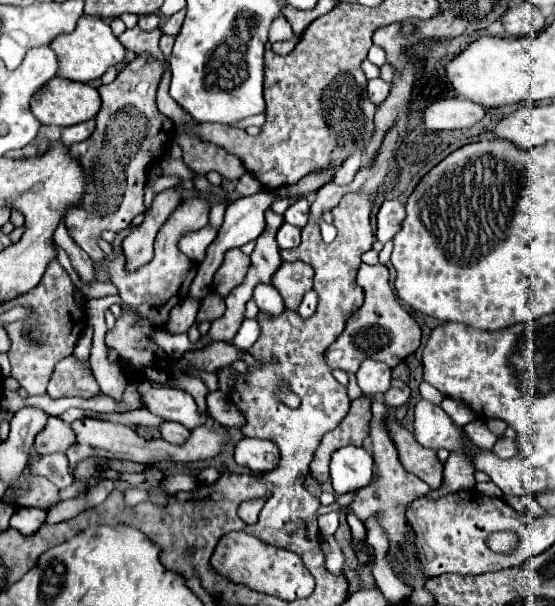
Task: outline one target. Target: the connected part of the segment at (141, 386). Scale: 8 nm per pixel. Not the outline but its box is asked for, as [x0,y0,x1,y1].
[133,381,209,429]

